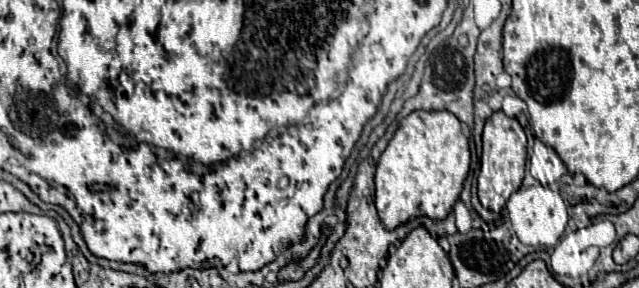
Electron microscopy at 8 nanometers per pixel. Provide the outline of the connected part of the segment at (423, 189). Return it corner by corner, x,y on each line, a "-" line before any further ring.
412,112
400,122
376,166
376,208
386,230
394,230
412,218
428,216
444,220
460,198
470,172
470,148
460,120
450,112

